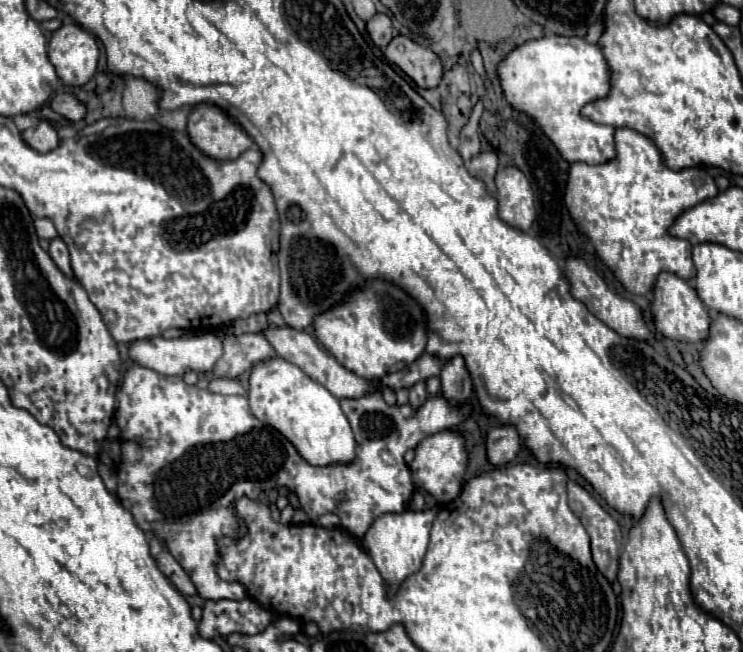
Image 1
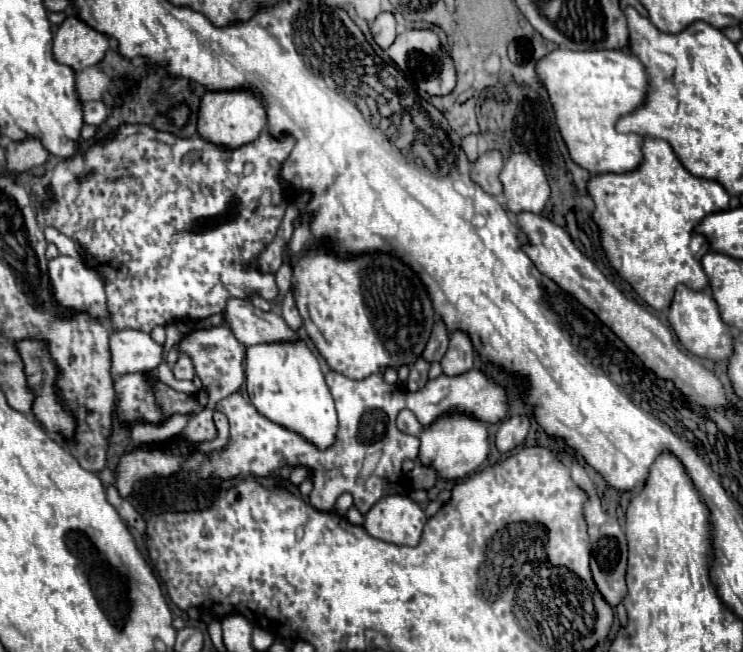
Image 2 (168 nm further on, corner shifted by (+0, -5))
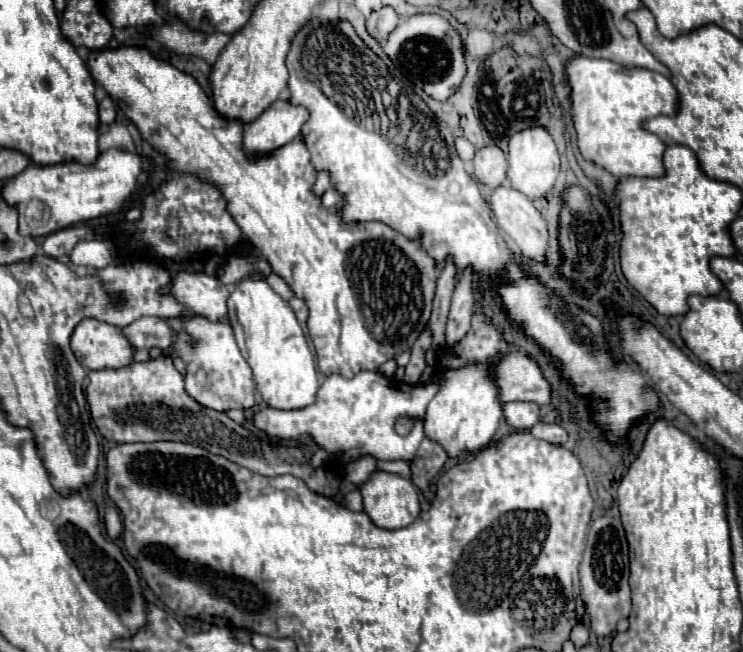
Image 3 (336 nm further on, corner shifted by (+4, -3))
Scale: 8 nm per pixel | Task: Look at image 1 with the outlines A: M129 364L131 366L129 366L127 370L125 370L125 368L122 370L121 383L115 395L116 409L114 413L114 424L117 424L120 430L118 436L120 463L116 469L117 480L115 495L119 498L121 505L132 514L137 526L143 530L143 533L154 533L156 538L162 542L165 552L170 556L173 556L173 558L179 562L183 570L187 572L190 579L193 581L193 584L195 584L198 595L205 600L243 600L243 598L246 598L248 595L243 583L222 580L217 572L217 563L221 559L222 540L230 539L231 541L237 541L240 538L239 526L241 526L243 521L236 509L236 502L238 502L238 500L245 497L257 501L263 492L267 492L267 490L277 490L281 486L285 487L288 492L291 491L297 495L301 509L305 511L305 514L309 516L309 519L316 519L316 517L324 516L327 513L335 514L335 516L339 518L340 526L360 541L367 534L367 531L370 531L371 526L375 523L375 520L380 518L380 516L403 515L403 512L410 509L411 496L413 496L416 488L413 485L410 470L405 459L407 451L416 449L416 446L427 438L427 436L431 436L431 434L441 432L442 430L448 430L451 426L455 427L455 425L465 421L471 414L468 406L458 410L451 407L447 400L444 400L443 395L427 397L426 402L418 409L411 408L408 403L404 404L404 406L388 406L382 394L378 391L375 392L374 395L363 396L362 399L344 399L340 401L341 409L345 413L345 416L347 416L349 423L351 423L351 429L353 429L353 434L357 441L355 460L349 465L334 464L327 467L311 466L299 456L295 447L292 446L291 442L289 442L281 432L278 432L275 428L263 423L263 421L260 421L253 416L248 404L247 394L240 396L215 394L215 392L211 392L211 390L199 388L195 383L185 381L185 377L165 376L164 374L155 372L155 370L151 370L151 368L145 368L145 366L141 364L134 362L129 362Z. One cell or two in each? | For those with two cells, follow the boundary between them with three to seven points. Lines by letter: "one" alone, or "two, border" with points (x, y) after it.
A: one

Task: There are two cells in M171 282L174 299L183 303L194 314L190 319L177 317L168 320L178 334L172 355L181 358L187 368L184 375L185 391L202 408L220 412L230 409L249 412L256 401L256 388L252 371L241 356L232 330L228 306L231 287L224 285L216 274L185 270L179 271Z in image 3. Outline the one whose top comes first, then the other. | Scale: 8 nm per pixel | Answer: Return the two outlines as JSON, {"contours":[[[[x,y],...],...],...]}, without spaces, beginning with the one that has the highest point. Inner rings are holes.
{"contours":[[[[181,270],[171,282],[174,299],[183,303],[193,314],[206,317],[213,323],[232,326],[228,306],[231,287],[224,285],[216,274]]],[[[194,314],[185,319],[169,319],[171,327],[177,331],[177,340],[172,355],[178,356],[186,366],[184,388],[199,407],[227,412],[230,409],[242,409],[249,412],[255,404],[256,388],[252,371],[235,340],[232,326],[225,323],[213,323],[206,317]]]]}

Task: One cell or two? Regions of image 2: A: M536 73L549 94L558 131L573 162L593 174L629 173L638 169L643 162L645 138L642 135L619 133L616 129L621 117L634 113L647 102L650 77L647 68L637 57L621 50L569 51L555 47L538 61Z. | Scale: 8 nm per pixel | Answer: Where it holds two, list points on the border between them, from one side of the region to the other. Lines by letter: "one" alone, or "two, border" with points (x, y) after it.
A: one

